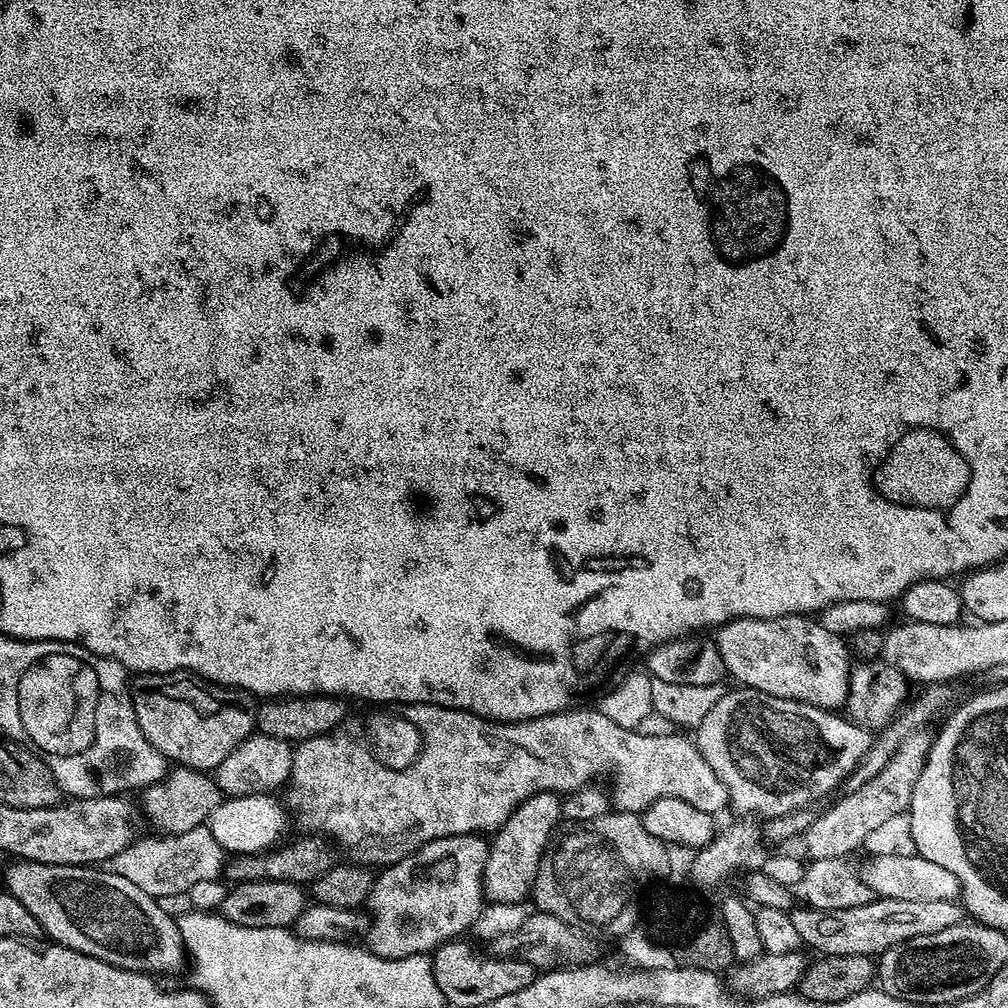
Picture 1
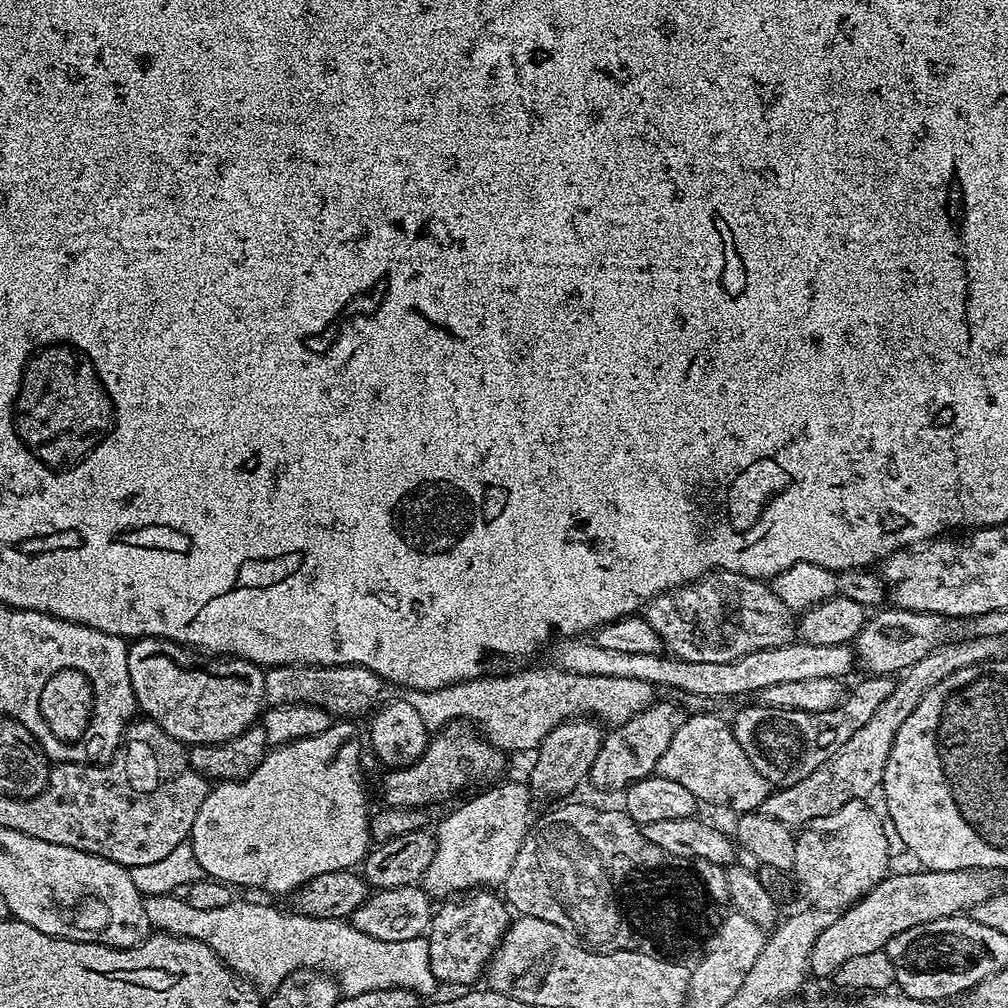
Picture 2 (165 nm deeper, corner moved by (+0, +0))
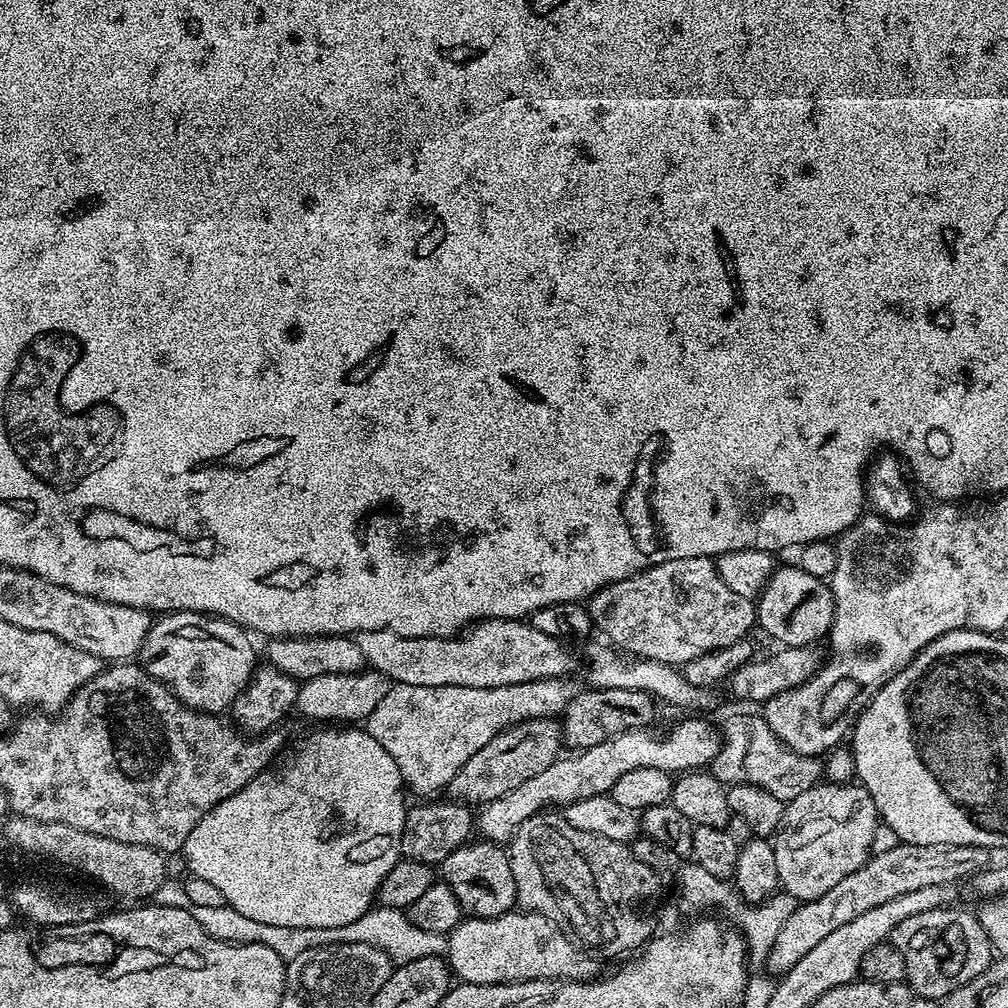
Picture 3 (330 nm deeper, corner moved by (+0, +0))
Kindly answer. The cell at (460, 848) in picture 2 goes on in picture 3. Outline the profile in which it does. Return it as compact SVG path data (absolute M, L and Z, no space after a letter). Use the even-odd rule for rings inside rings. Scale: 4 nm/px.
M708 718L684 719L688 720L674 725L665 736L652 732L651 727L631 728L614 734L606 742L598 742L598 746L561 755L559 760L546 766L542 774L534 774L534 778L522 782L522 786L514 786L510 794L483 805L478 812L479 835L493 842L511 841L522 822L537 816L540 812L582 802L583 799L594 798L595 795L609 795L614 782L618 782L618 778L622 778L622 774L627 774L629 770L653 768L683 774L711 765L713 758L718 754L722 739L717 725L715 728Z

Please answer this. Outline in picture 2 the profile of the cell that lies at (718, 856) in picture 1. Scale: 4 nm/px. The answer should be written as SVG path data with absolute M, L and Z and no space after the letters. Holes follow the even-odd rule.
M983 636L973 640L949 642L928 653L899 677L900 682L898 680L893 685L885 702L882 702L882 706L878 706L878 710L871 715L870 722L859 727L847 742L812 774L808 774L794 786L769 793L759 811L767 816L775 816L788 827L802 828L811 825L808 823L814 820L827 819L847 804L866 800L866 797L875 789L877 791L884 781L886 762L889 761L896 732L901 729L906 719L910 718L910 714L914 712L926 692L955 670L999 657L1003 653L1000 651L1003 650L1004 644L1005 637Z

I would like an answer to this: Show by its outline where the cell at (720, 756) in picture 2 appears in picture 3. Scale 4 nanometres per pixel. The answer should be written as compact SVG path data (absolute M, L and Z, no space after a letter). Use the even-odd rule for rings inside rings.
M763 715L732 716L722 724L722 739L710 772L725 786L753 784L765 788L774 798L791 802L804 796L825 775L825 765L819 756L800 756L770 730Z

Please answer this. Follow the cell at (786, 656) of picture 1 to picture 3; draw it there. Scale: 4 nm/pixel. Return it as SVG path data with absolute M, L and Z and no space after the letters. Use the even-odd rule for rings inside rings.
M707 556L654 564L630 578L607 584L591 596L586 607L592 615L593 625L608 635L609 645L632 658L673 666L683 666L702 654L734 646L734 642L745 639L748 631L757 627L755 603L730 590L716 569L716 560Z

